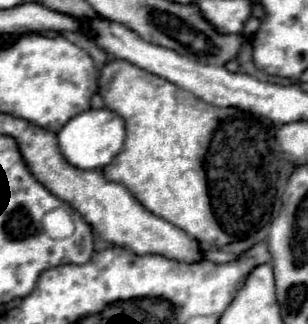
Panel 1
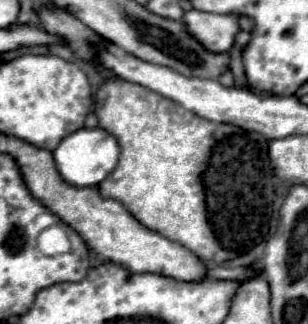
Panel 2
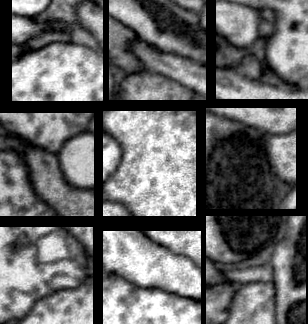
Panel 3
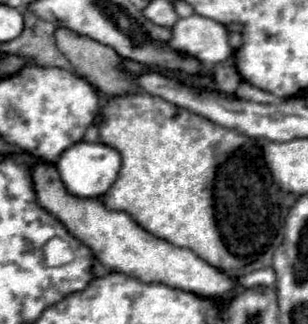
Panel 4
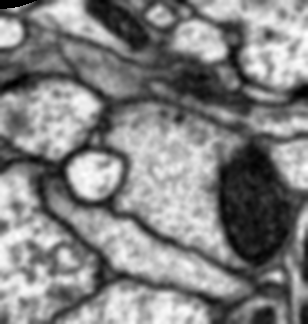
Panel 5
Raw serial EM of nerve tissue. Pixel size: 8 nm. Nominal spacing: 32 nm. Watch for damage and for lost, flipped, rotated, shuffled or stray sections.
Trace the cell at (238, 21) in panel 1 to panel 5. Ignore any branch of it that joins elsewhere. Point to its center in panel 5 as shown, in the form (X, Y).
(195, 39)

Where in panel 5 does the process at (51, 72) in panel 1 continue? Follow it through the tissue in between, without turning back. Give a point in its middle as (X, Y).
(49, 119)

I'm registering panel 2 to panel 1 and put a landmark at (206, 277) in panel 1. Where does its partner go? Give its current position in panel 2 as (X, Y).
(203, 292)

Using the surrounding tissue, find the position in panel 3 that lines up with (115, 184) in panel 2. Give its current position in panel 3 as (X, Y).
(117, 185)

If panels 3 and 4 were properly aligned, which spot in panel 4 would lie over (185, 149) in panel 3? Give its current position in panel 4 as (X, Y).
(185, 153)

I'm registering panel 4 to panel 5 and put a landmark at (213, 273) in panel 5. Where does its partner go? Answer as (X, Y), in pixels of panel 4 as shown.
(204, 271)

